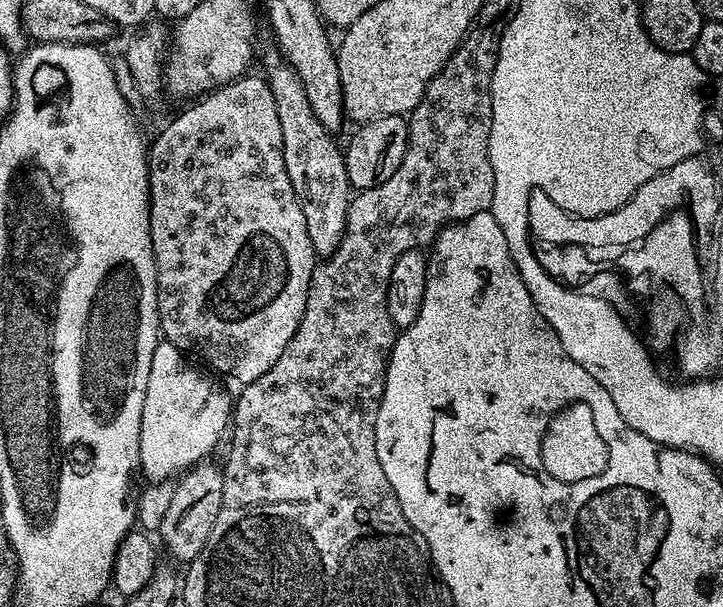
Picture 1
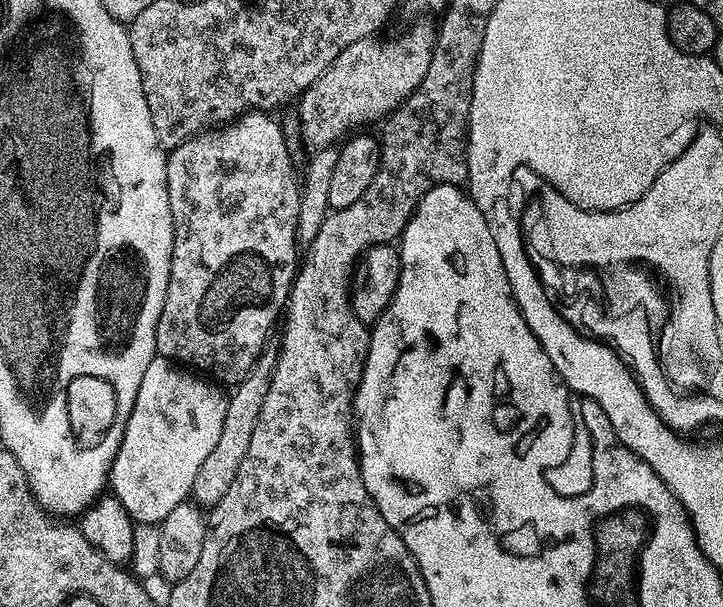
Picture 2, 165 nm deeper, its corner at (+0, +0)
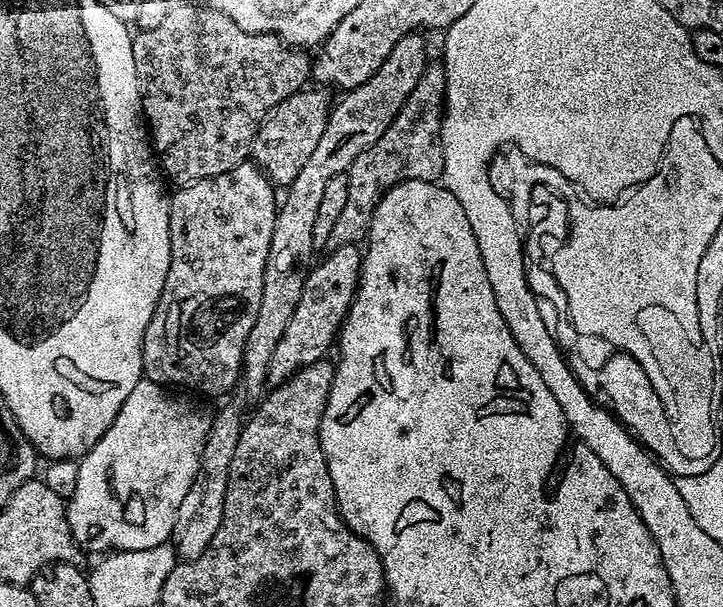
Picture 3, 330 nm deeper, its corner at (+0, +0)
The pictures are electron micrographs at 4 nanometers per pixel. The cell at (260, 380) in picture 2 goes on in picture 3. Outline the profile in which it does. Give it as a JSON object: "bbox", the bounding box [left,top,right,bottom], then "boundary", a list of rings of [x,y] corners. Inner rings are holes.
{"bbox":[242,32,430,402],"boundary":[[[420,32],[406,34],[406,38],[398,41],[398,46],[390,50],[390,58],[378,66],[378,70],[362,86],[345,91],[340,101],[335,101],[328,115],[328,124],[322,130],[322,142],[314,146],[314,154],[298,170],[298,178],[287,185],[285,194],[279,201],[274,222],[274,238],[270,242],[270,254],[266,258],[266,274],[262,286],[262,306],[258,306],[258,318],[254,318],[254,327],[246,338],[244,347],[244,367],[242,369],[242,388],[253,402],[265,395],[268,384],[268,367],[274,354],[274,346],[278,346],[278,338],[286,334],[286,326],[290,323],[290,314],[294,314],[294,306],[298,306],[298,298],[302,298],[302,286],[308,273],[314,267],[314,218],[318,214],[318,205],[322,202],[322,193],[326,190],[326,182],[335,176],[343,176],[348,167],[362,154],[362,150],[370,150],[382,134],[394,122],[398,110],[410,98],[414,86],[418,86],[418,78],[428,68],[430,57]]]}

